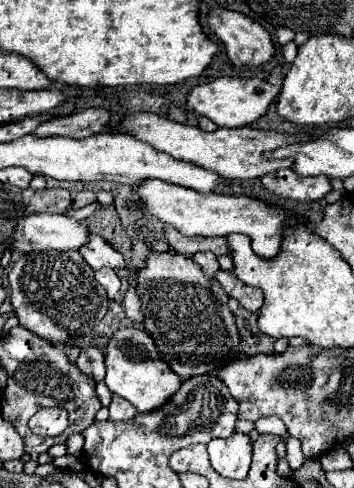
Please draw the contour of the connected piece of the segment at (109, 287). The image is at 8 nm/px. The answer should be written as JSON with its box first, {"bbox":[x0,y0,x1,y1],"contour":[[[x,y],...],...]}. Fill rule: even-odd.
{"bbox":[96,268,120,300],"contour":[[[104,268],[104,270],[98,270],[96,272],[96,280],[106,288],[106,294],[110,300],[114,300],[116,292],[120,290],[120,278],[114,274],[112,268]]]}

